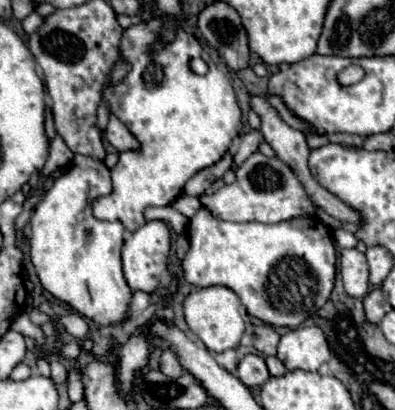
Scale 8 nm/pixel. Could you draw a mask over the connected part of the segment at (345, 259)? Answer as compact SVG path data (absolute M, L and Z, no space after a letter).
M358 249L340 251L340 273L348 295L364 297L368 293L368 263Z

